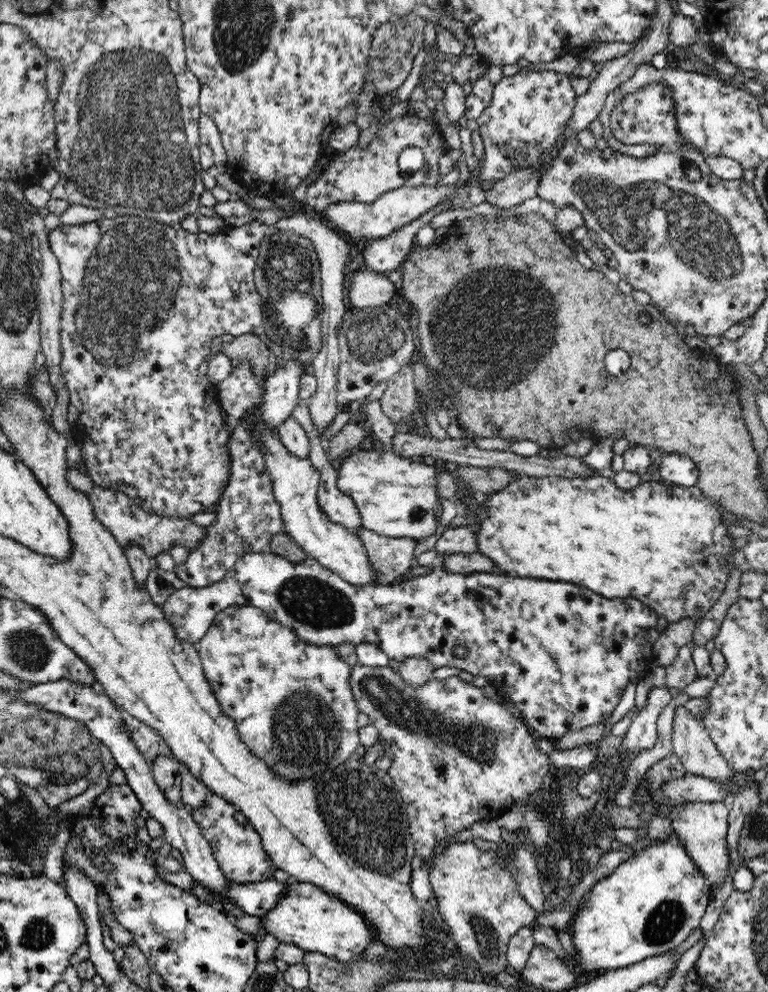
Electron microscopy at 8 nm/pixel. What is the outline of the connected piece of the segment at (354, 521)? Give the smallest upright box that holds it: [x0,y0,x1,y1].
[291,401,363,532]

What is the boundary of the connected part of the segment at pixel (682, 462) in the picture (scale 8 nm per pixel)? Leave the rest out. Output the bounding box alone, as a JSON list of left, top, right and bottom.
[658,453,698,487]

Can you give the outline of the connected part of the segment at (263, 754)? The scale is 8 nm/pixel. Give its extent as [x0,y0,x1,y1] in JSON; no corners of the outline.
[195,604,360,781]

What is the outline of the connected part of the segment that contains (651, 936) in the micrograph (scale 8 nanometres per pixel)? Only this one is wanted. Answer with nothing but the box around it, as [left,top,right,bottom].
[567,832,712,975]

